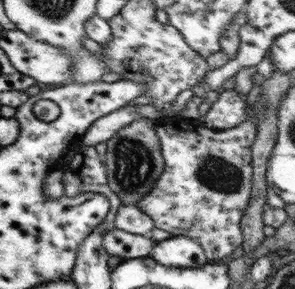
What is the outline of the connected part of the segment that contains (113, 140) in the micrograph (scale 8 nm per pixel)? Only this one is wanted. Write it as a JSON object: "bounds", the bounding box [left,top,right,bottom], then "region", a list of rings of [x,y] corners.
{"bounds":[105,117,165,206],"region":[[[138,117],[130,125],[116,132],[107,142],[105,155],[107,181],[112,192],[120,198],[122,205],[136,206],[144,196],[156,186],[156,180],[164,172],[165,159],[161,153],[161,143],[157,134],[158,122]]]}

